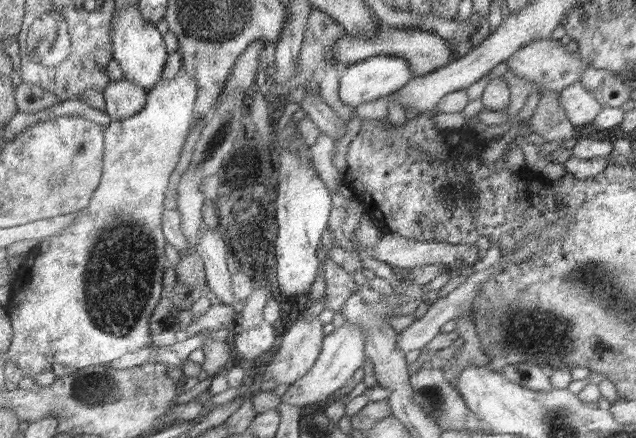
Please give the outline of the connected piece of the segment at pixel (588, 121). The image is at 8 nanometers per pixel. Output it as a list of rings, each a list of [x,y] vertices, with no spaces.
[[[575,82],[566,87],[560,94],[569,121],[579,128],[592,125],[604,108],[596,95],[593,95],[593,92],[589,91],[583,82]]]

